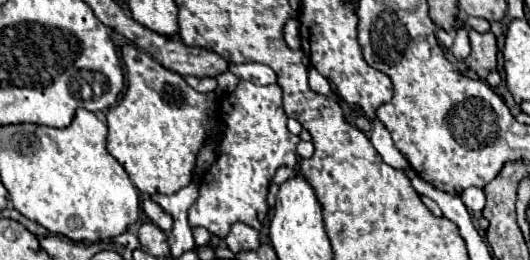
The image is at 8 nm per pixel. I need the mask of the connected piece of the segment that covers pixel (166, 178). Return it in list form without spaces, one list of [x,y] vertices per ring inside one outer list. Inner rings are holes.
[[[124,45],[122,59],[126,65],[126,93],[120,103],[108,109],[106,123],[108,123],[108,151],[114,155],[120,165],[126,169],[132,185],[144,193],[144,195],[172,195],[186,187],[192,181],[192,171],[196,163],[196,155],[200,147],[204,145],[210,129],[218,121],[218,105],[214,93],[196,93],[182,75],[162,67],[156,59],[152,59],[148,53]]]

